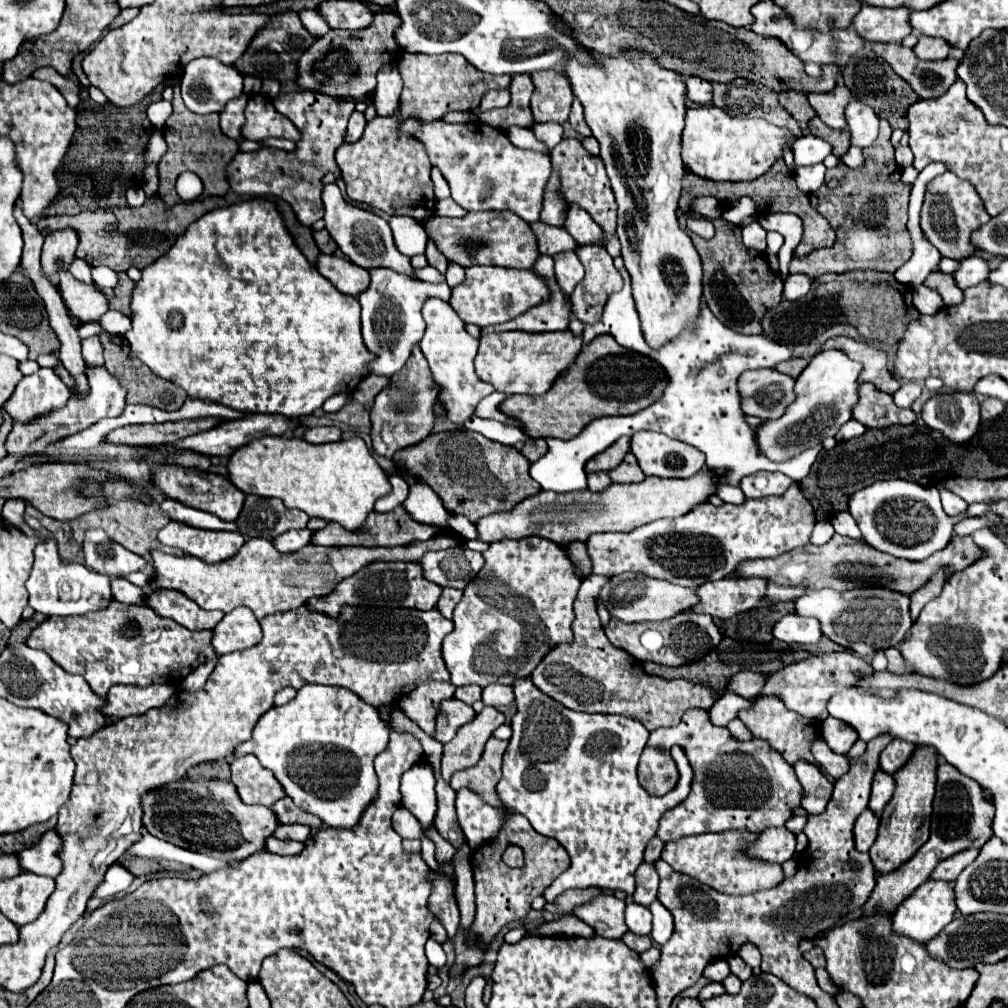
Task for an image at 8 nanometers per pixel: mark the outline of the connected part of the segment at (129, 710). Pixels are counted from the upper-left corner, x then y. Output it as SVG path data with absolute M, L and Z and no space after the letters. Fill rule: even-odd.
M151 684L151 686L111 686L107 694L107 704L101 708L101 714L107 718L127 718L145 714L151 708L159 708L173 694L169 684Z

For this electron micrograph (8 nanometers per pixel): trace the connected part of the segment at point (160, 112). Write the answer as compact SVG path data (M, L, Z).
M162 99L147 108L147 116L149 116L149 120L151 120L154 129L163 130L172 111L172 103Z

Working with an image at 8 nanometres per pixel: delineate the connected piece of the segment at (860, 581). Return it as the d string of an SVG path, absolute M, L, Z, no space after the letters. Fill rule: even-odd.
M833 534L833 538L821 546L809 544L809 546L801 546L797 550L791 550L789 554L781 554L777 558L741 562L741 566L737 568L737 574L745 576L745 578L749 578L749 576L769 578L767 598L765 598L769 602L793 602L793 598L799 598L807 590L821 590L821 588L855 590L855 588L865 588L865 586L867 588L881 586L881 588L889 588L899 594L911 596L915 590L925 586L937 570L945 568L947 578L949 578L953 572L971 566L973 562L977 562L983 556L985 556L985 552L973 542L971 536L965 536L965 538L953 536L945 550L929 556L927 560L911 562L911 560L895 558L891 554L883 554L883 552L871 548L863 540L853 540L853 538L847 538L841 534Z

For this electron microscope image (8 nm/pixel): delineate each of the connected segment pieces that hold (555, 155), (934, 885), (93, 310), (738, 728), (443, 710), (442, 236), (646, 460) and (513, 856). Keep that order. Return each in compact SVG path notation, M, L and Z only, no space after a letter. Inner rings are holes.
M563 138L551 150L551 162L553 162L555 170L561 174L561 192L563 192L563 198L567 200L567 204L571 204L571 202L579 204L603 228L607 238L613 236L615 222L617 222L617 204L615 204L615 196L609 186L609 178L607 178L601 158L589 154L577 138Z
M929 878L909 898L905 898L897 906L897 910L893 914L893 930L901 936L909 936L921 944L927 944L953 920L955 912L957 912L957 906L955 906L955 894L953 894L951 884Z
M61 264L57 272L57 286L59 292L65 300L65 306L71 316L75 316L79 322L89 324L89 322L99 322L99 318L109 310L109 300L107 296L91 282L79 282L69 274L69 270Z
M735 718L733 722L729 722L727 730L729 730L729 734L731 734L735 740L739 740L739 742L751 740L751 734L745 730L745 724L743 724L739 718Z
M449 698L449 700L443 700L439 706L437 706L437 718L435 718L435 740L445 744L449 742L455 732L465 724L465 722L471 722L473 720L473 708L461 700L455 700L455 698Z
M469 212L465 218L433 216L425 222L425 228L427 234L437 242L437 248L447 256L447 260L463 268L475 264L491 264L529 270L539 258L537 240L531 232L531 226L525 220L517 218L513 212Z
M635 432L631 452L647 476L689 478L705 466L705 456L697 448L659 432Z
M509 845L502 858L503 861L511 868L521 868L524 866L523 851L518 846Z

